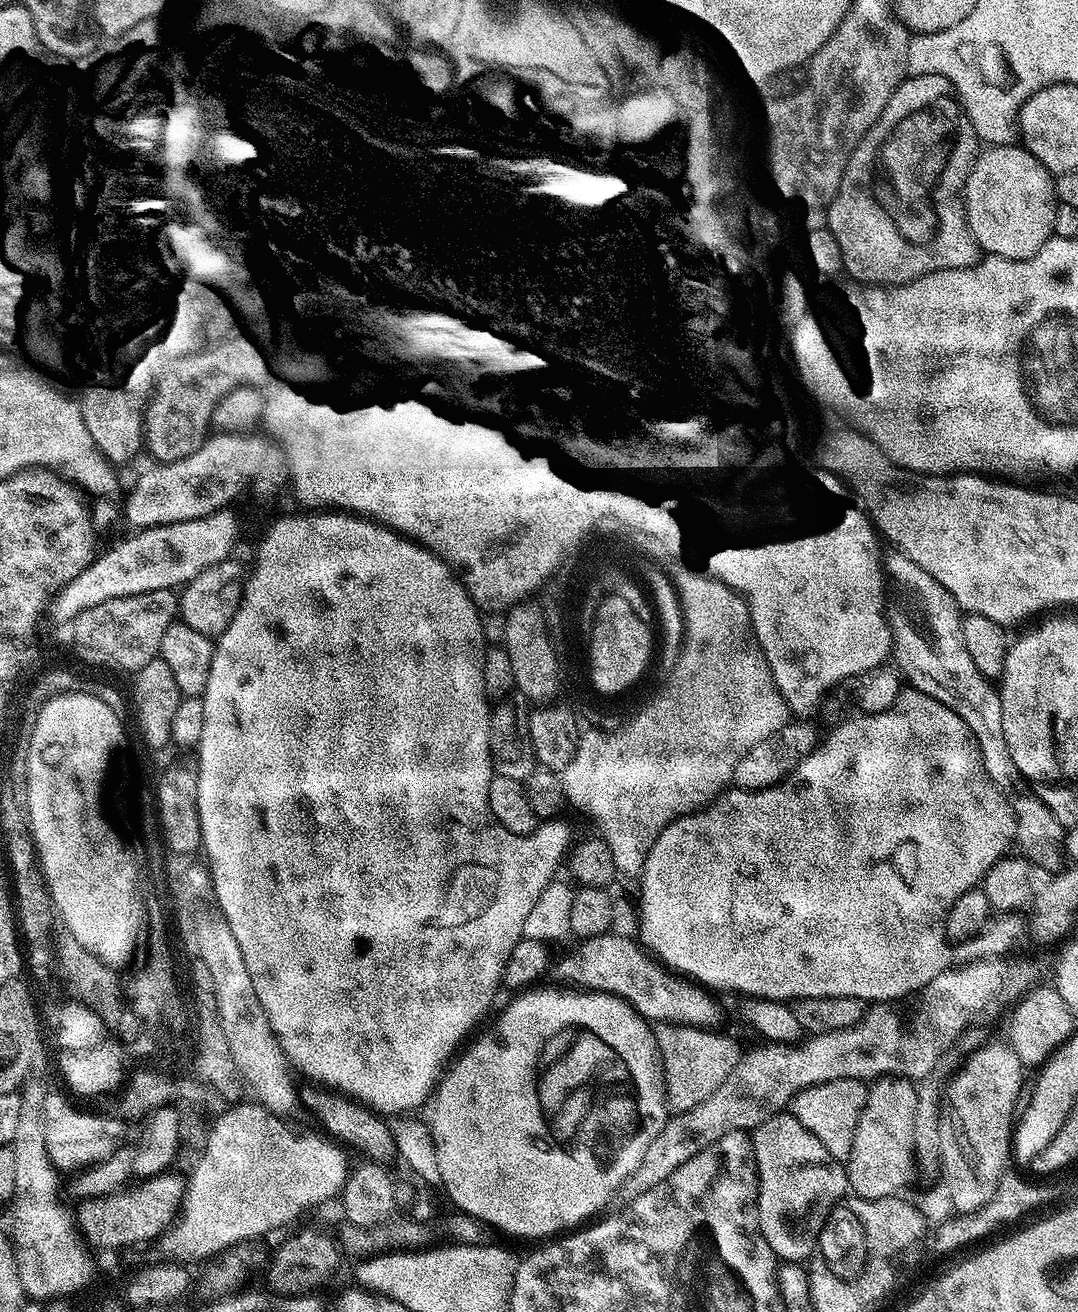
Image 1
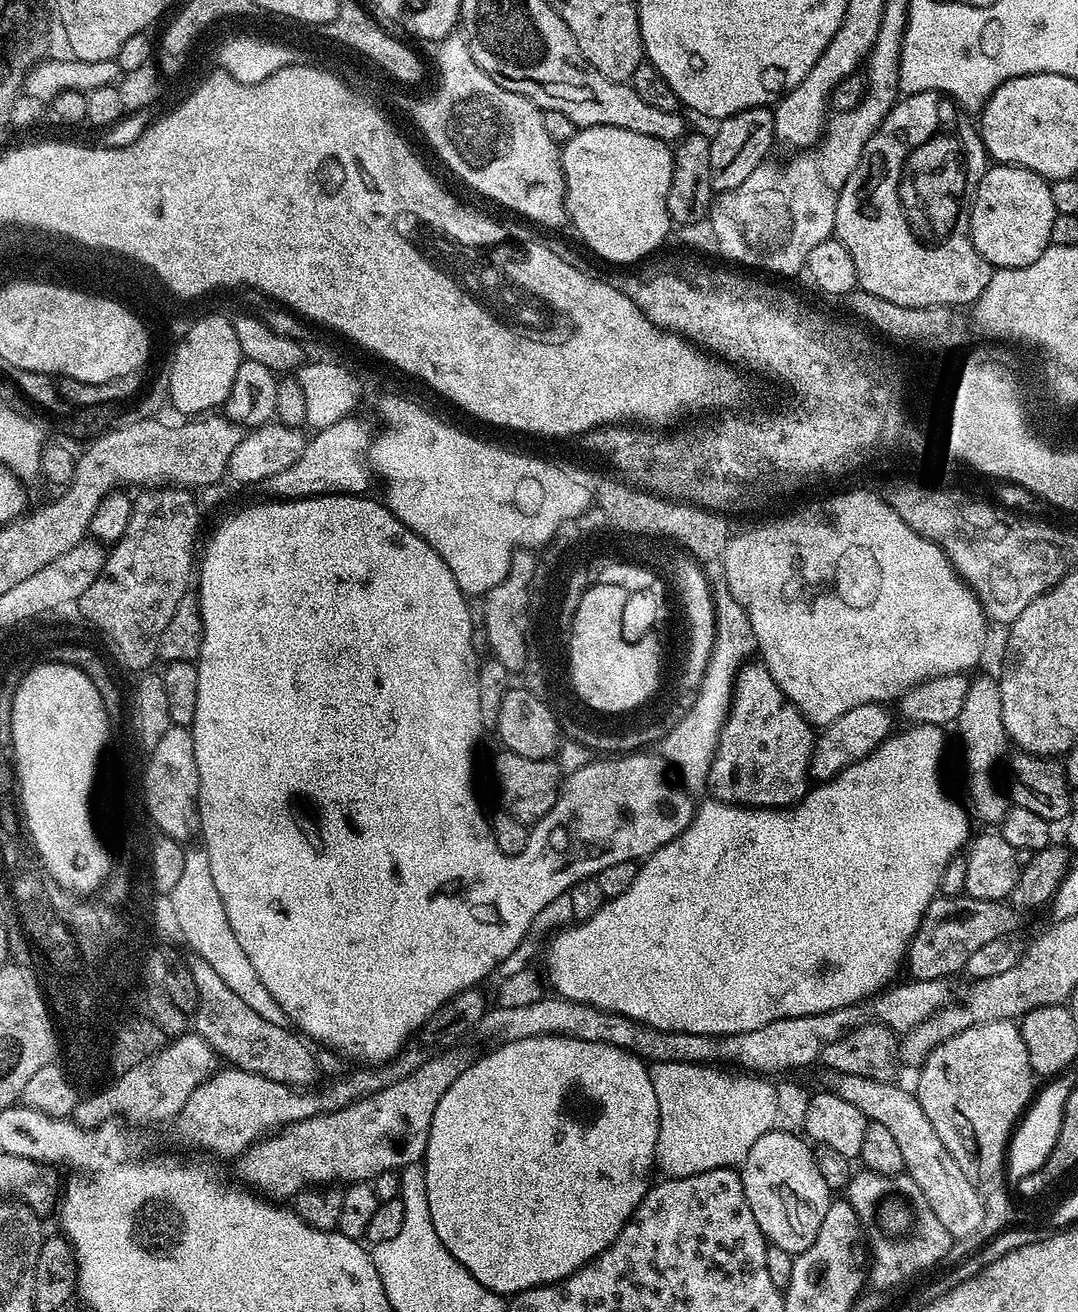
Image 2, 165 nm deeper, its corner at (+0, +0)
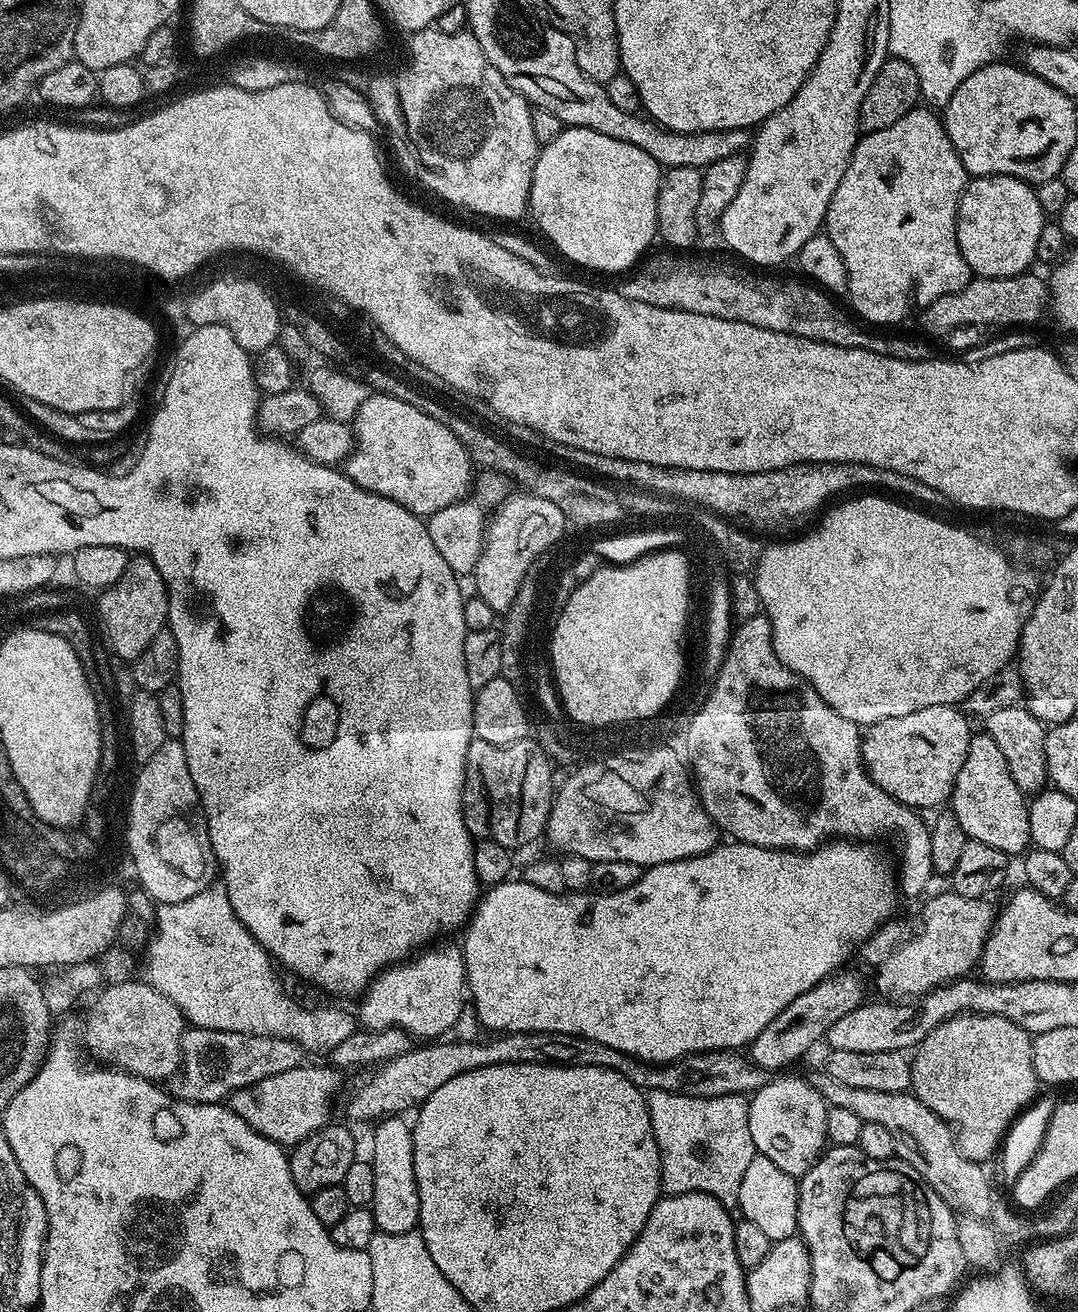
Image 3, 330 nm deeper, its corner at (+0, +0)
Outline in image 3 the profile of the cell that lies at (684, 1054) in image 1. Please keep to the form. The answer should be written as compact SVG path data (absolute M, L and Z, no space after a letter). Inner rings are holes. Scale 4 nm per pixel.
M657 1088L646 1099L660 1151L661 1189L669 1196L702 1192L725 1206L735 1205L742 1174L758 1154L750 1134L749 1101L744 1096L683 1096Z

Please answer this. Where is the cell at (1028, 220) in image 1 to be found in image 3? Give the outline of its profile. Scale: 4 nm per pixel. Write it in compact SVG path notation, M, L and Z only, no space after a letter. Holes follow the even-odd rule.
M1013 176L972 178L960 195L956 237L966 266L977 276L1006 278L1027 273L1036 260L1038 233L1046 222L1033 185Z

